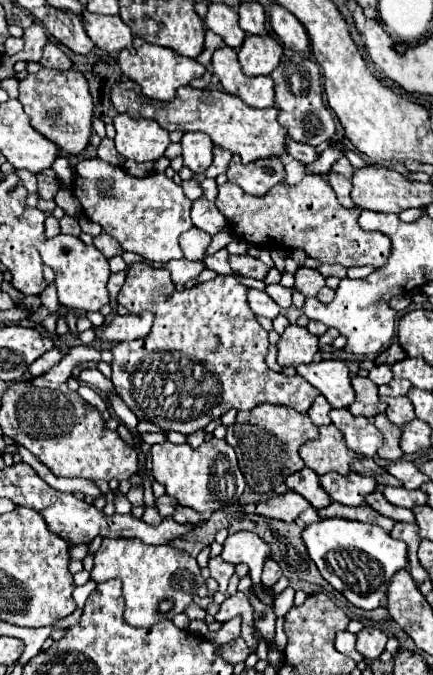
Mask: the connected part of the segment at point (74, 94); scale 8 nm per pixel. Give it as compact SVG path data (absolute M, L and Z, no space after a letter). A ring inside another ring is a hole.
M40 69L36 75L26 75L20 81L20 103L28 113L32 127L54 141L64 153L80 155L84 151L92 133L94 103L88 91L88 81L80 71Z

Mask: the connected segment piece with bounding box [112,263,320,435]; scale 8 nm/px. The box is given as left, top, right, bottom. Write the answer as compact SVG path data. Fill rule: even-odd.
M134 263L128 271L126 283L120 289L116 301L126 305L128 311L140 313L142 309L154 313L154 327L146 339L136 339L130 343L118 343L112 347L112 383L122 401L138 419L146 419L164 431L178 431L190 435L204 429L210 421L222 417L228 409L252 409L264 401L274 405L286 405L300 413L306 413L320 395L320 391L308 385L300 375L286 377L282 373L270 371L264 363L268 351L268 331L256 321L246 291L238 277L214 277L212 281L200 283L194 289L176 291L168 269L152 269L144 263Z

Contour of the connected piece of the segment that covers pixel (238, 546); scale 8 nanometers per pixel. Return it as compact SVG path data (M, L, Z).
M240 531L234 535L228 535L228 539L222 545L222 553L220 557L228 563L246 563L250 567L250 575L252 575L252 583L254 589L262 589L262 581L260 581L260 573L262 573L262 565L266 561L266 555L270 551L270 547L254 533L248 531Z

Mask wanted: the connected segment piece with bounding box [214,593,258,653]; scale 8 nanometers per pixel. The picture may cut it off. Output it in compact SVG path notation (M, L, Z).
M236 593L234 597L228 597L220 605L220 611L214 617L220 623L226 623L226 621L230 621L234 617L240 617L243 630L240 635L246 641L250 651L256 653L258 645L254 632L252 632L254 628L253 608L250 607L250 601L248 601L248 597L244 593Z

